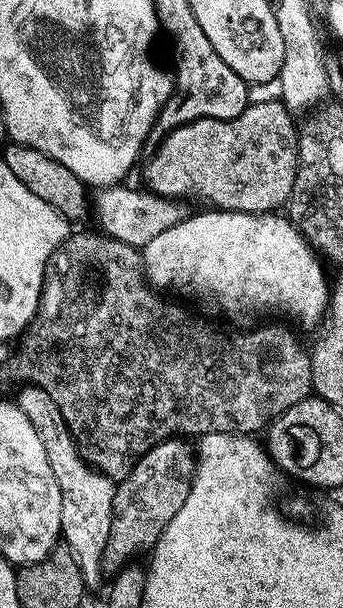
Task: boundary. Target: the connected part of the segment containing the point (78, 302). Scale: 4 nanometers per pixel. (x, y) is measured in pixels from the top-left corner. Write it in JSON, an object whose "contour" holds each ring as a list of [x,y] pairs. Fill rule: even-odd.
{"contour":[[[79,230],[68,233],[67,238],[57,244],[57,248],[53,248],[53,252],[49,252],[49,260],[45,260],[45,268],[43,269],[43,287],[41,288],[41,296],[39,297],[39,307],[35,313],[35,318],[29,323],[27,329],[22,331],[21,345],[33,352],[30,358],[45,358],[39,360],[43,364],[21,364],[25,371],[25,378],[28,383],[34,384],[37,380],[41,380],[41,384],[45,384],[43,389],[49,392],[49,396],[53,396],[53,404],[57,404],[57,408],[61,408],[61,416],[66,420],[69,432],[75,437],[76,445],[82,451],[82,455],[86,458],[90,465],[99,465],[103,470],[107,470],[108,474],[122,474],[123,477],[129,476],[131,471],[131,462],[135,464],[135,458],[139,458],[139,454],[143,454],[143,450],[149,452],[149,448],[153,448],[159,442],[165,442],[169,438],[176,436],[191,436],[187,434],[195,434],[194,436],[202,436],[205,434],[246,434],[255,436],[266,431],[275,419],[282,416],[286,410],[293,408],[293,404],[297,404],[301,400],[305,400],[312,393],[311,389],[311,356],[310,353],[286,330],[286,325],[271,324],[275,326],[259,326],[256,330],[222,330],[219,326],[214,326],[211,322],[206,322],[203,318],[198,318],[195,314],[190,314],[186,310],[186,305],[180,304],[178,301],[166,302],[164,295],[158,289],[155,289],[144,278],[142,253],[136,247],[119,242],[115,238],[108,238],[102,232],[95,230]],[[77,260],[87,260],[91,262],[98,273],[103,273],[105,280],[103,286],[107,290],[103,290],[95,299],[90,298],[90,293],[73,292],[73,296],[69,296],[71,284],[67,282],[67,272],[71,266],[77,266]]]}

